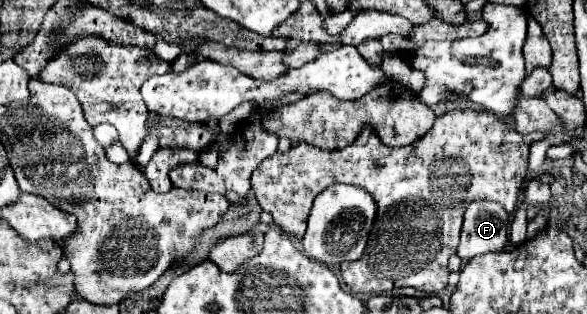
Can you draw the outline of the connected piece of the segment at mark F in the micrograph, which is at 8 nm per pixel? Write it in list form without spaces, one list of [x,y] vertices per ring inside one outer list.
[[[473,200],[465,210],[457,254],[463,260],[487,252],[501,252],[507,242],[507,212],[491,200]]]

